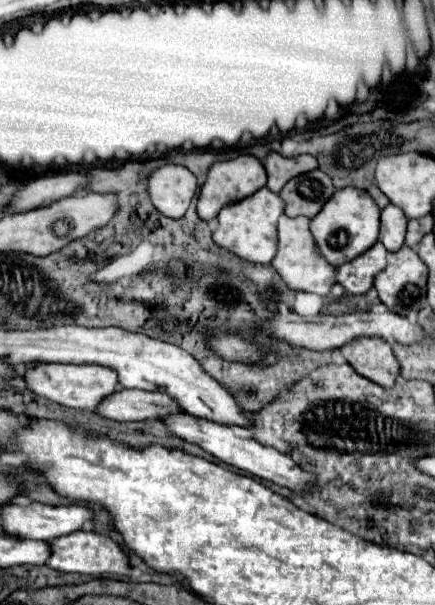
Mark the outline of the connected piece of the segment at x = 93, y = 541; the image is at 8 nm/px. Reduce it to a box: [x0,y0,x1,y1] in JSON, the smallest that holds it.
[47,532,129,576]

